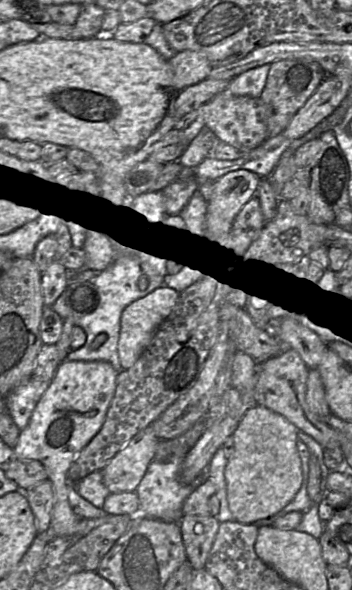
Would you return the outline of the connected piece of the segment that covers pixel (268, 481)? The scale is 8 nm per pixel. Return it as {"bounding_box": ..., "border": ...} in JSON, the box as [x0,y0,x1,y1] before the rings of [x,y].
{"bounding_box":[224,405,303,524],"border":[[[262,405],[246,411],[232,434],[233,453],[224,470],[227,500],[234,520],[253,524],[275,516],[292,501],[303,480],[297,448],[299,434],[297,427],[284,416]]]}

